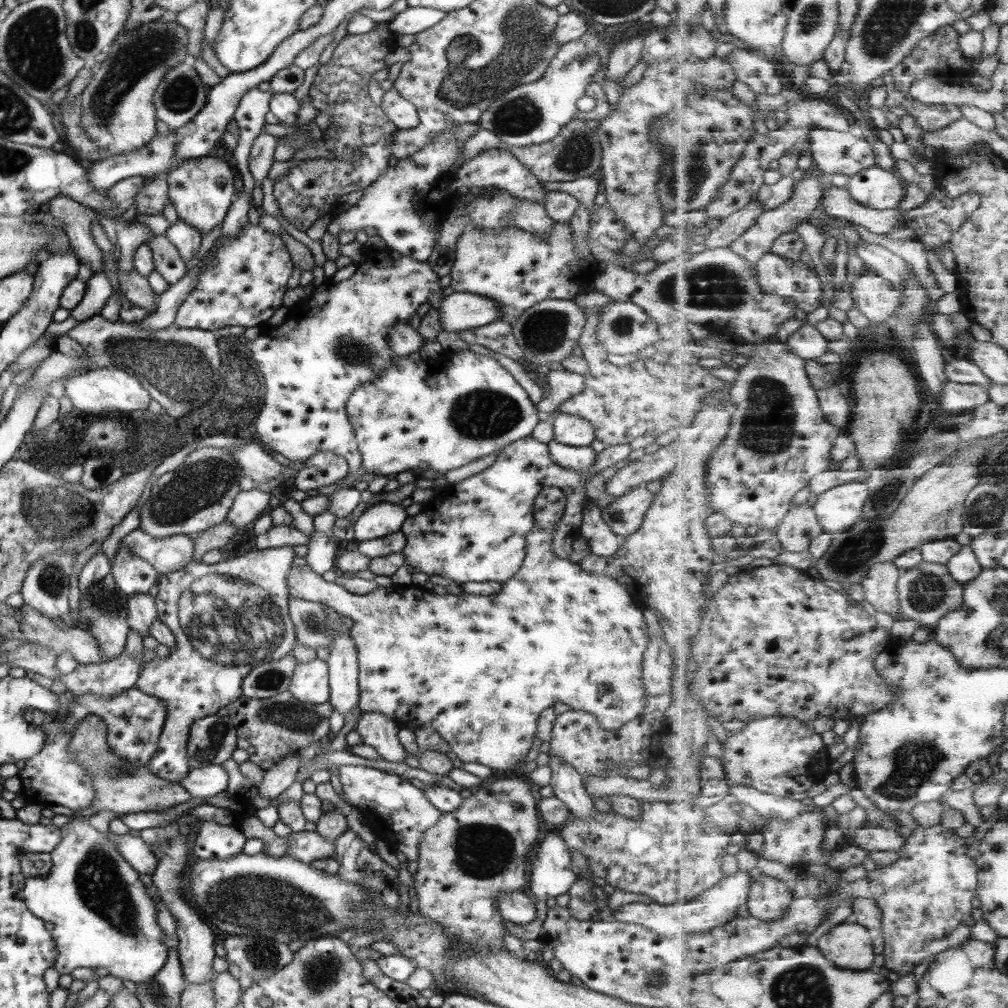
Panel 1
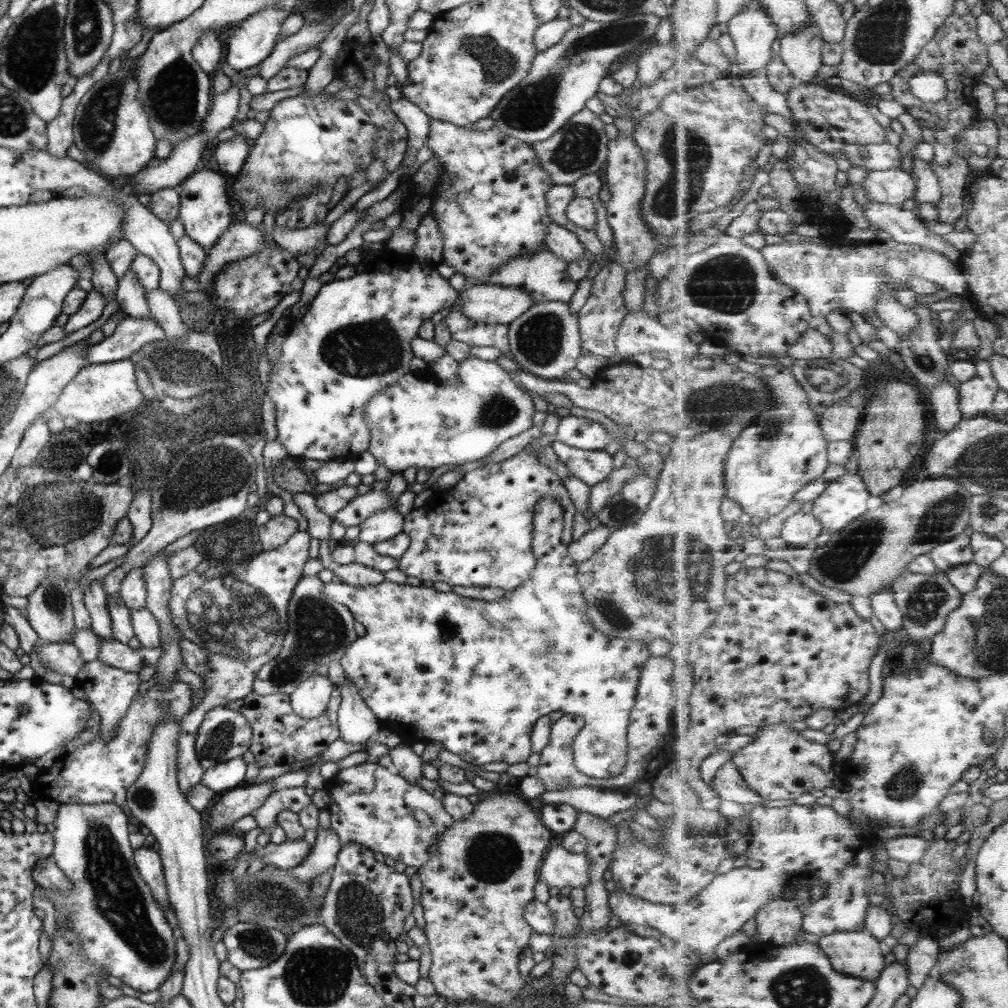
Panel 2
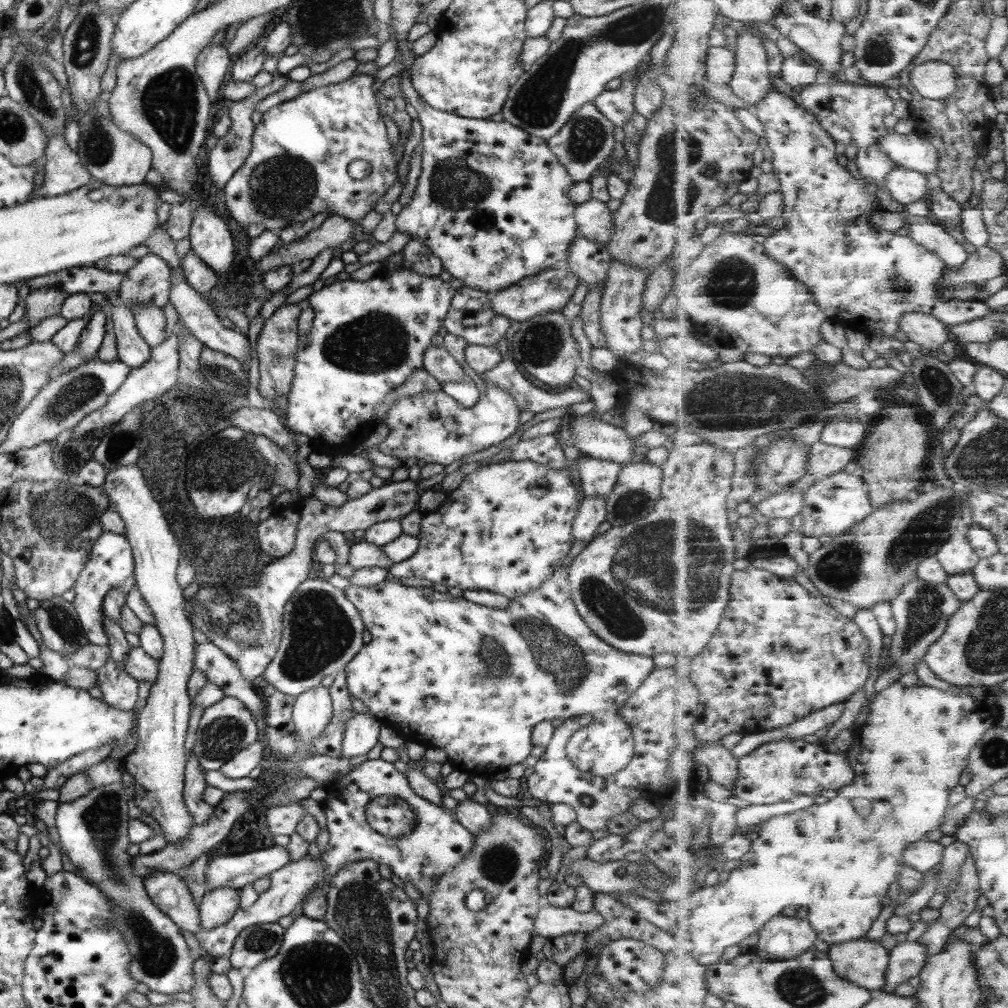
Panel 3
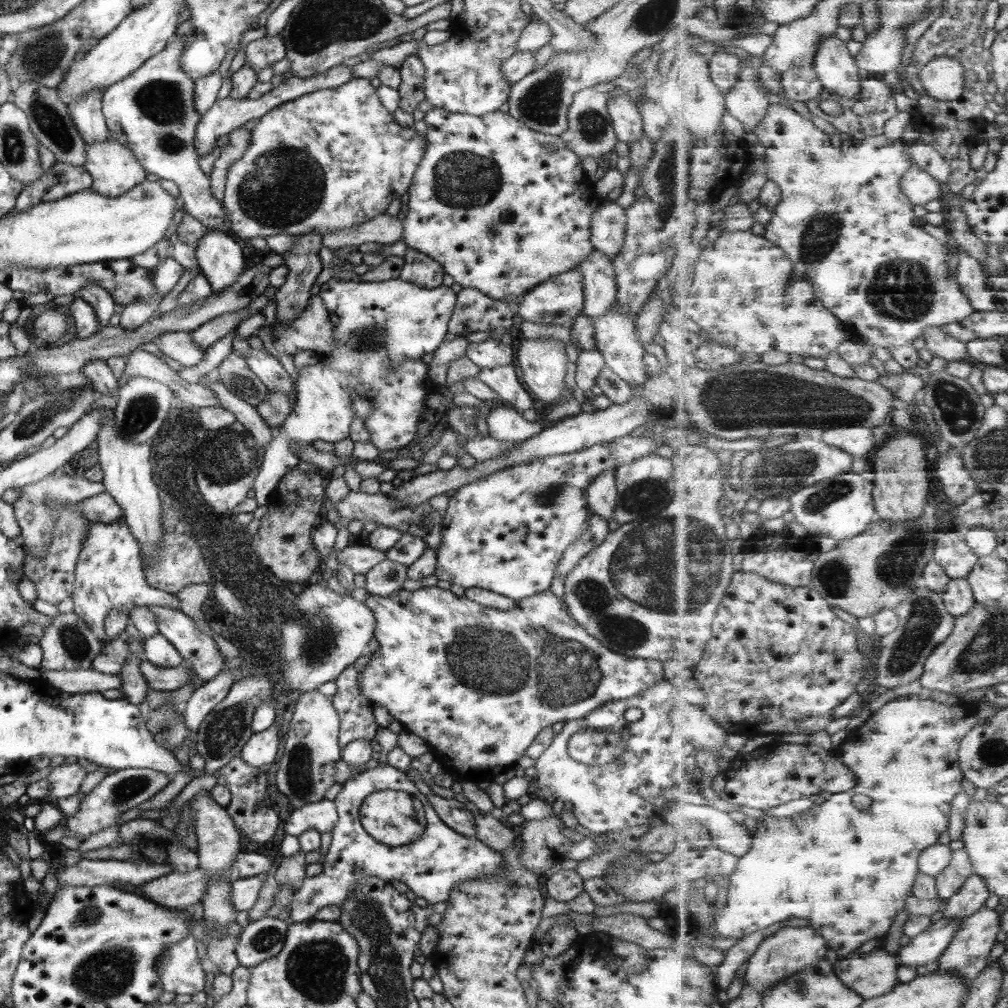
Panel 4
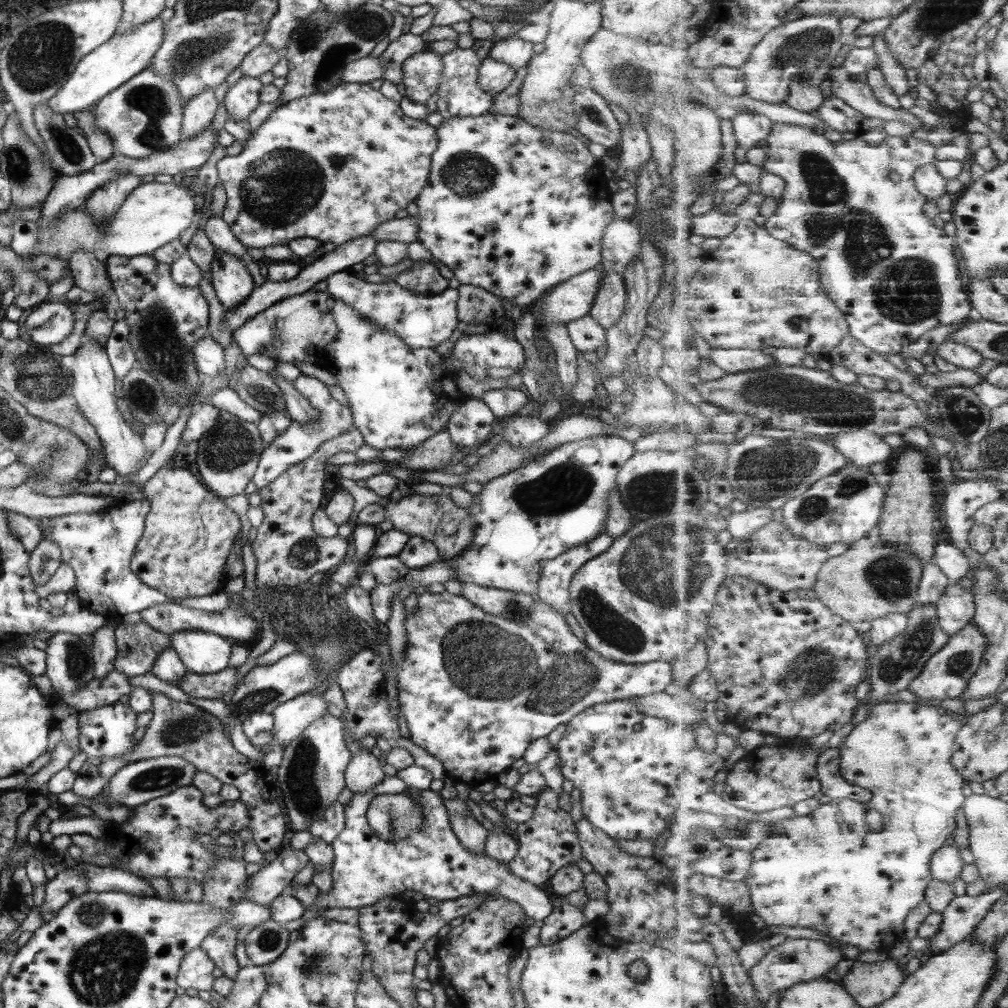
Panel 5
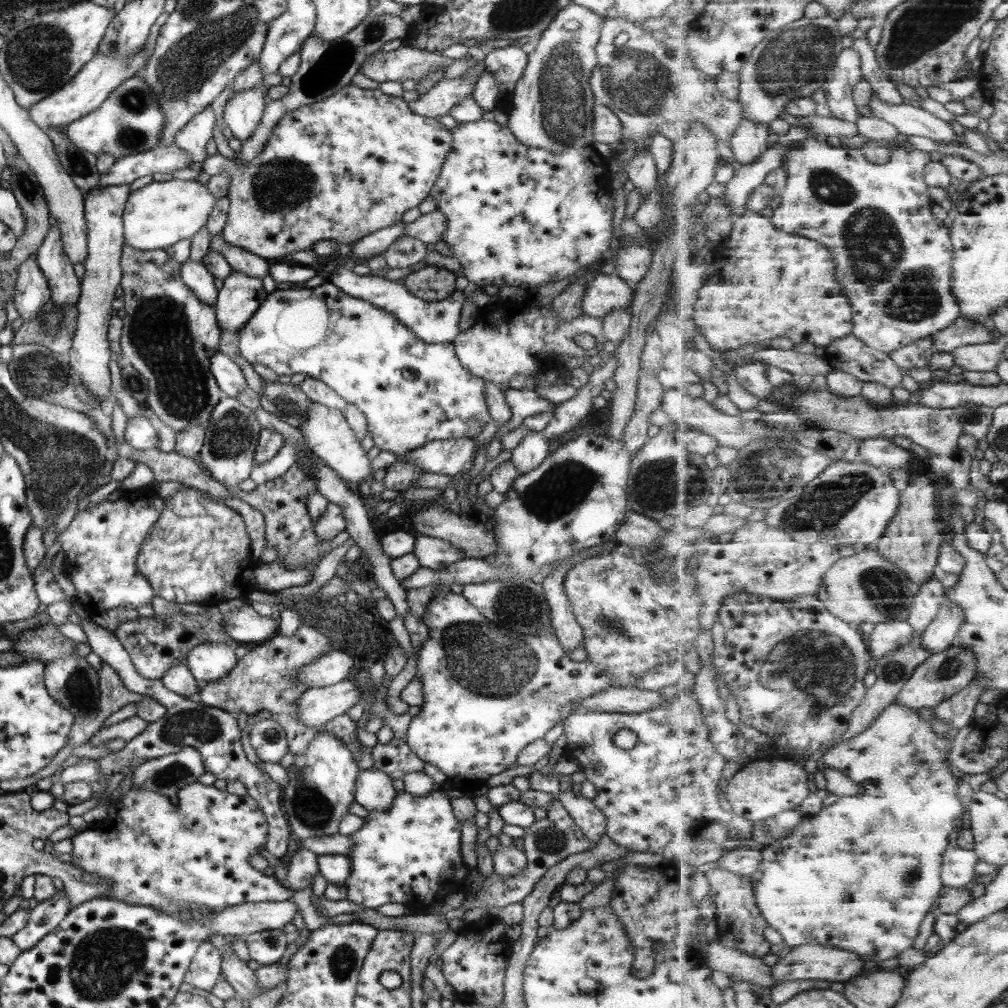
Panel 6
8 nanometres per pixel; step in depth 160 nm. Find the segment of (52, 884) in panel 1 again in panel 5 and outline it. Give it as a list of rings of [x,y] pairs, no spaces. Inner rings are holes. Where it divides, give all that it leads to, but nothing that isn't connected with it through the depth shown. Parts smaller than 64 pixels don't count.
[[[177,756],[139,759],[124,764],[115,774],[112,774],[106,782],[107,790],[103,787],[100,794],[106,794],[104,804],[107,806],[117,806],[118,804],[133,809],[152,798],[163,796],[191,784],[195,771],[196,768],[191,763]],[[194,948],[181,957],[176,975],[175,984],[183,990],[191,987],[193,990],[212,989],[214,981],[211,970],[215,968],[214,962],[205,954],[202,948]]]

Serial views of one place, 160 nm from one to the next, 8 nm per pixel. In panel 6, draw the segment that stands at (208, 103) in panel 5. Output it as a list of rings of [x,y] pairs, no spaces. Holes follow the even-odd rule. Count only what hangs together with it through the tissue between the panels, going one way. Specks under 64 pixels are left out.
[[[210,105],[197,112],[185,126],[176,133],[172,145],[191,158],[189,164],[199,164],[206,158],[206,144],[212,138],[215,116]]]

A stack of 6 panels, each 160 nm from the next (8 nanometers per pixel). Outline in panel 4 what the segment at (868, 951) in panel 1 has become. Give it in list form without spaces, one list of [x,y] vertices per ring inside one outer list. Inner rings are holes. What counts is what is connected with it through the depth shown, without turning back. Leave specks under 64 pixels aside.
[[[881,946],[868,953],[853,952],[834,963],[838,977],[864,999],[890,993],[899,984],[899,967],[897,955]]]

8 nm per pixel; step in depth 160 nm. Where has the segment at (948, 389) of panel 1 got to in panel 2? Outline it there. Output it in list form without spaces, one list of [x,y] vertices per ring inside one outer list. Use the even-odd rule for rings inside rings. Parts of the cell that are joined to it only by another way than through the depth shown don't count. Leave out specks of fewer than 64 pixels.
[[[977,360],[975,378],[958,386],[961,410],[964,419],[975,418],[993,410],[995,396],[1000,388],[994,378],[990,362]]]

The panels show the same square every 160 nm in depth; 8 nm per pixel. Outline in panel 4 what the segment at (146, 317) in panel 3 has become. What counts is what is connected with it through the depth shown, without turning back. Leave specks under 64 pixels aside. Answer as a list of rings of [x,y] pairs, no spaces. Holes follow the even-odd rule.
[[[190,331],[162,332],[154,342],[163,356],[169,356],[181,366],[195,366],[204,352],[190,341]]]

